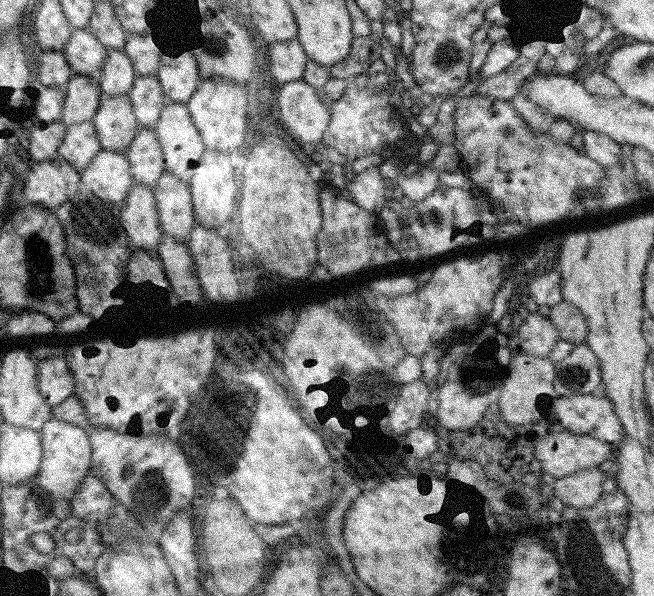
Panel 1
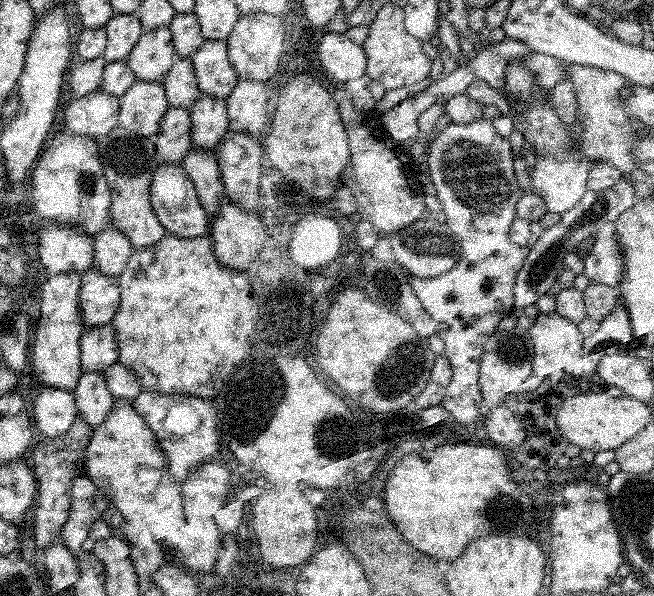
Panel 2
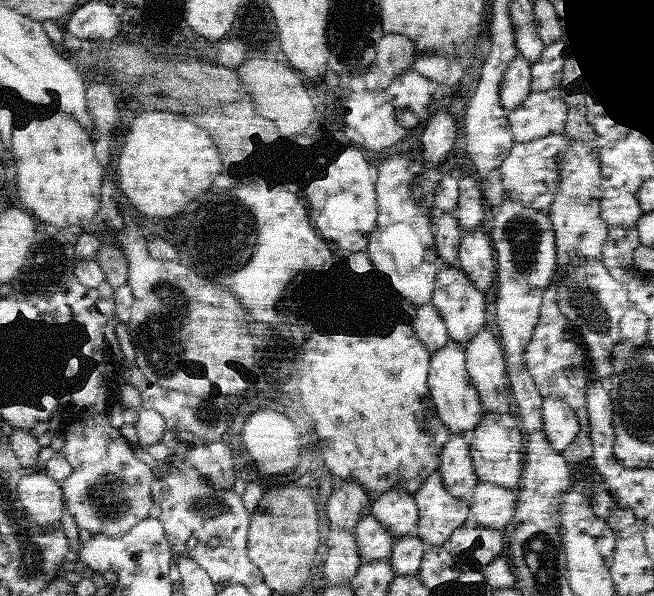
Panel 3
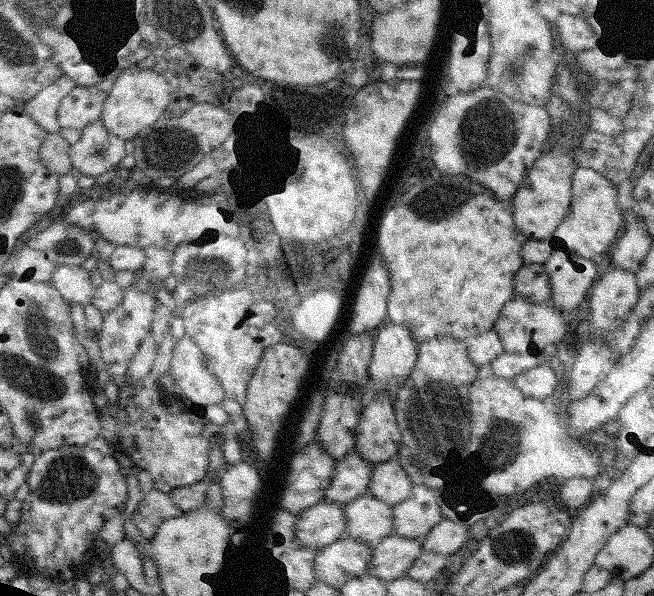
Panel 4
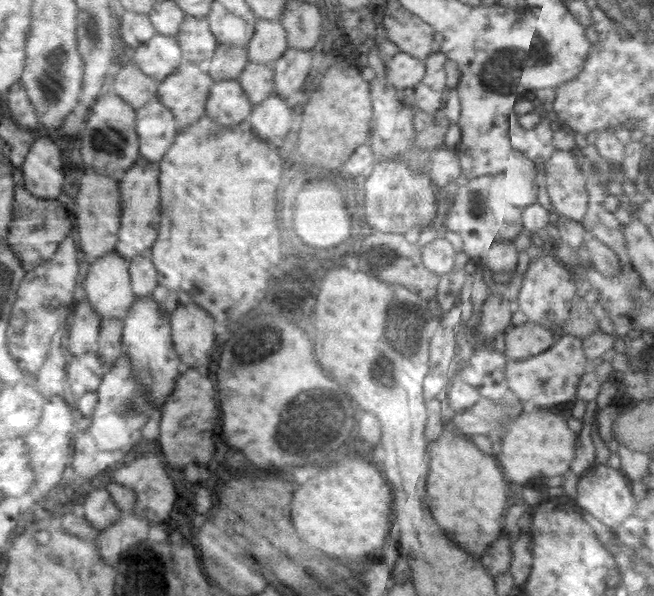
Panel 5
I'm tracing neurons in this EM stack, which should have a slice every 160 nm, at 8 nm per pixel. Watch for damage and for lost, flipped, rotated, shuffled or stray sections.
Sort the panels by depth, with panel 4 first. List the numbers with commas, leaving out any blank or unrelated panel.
4, 1, 2, 3, 5

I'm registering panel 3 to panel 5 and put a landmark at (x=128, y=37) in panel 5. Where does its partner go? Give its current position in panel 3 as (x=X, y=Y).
(x=506, y=571)

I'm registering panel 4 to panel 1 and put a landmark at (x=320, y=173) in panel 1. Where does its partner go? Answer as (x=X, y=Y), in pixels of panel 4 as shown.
(x=238, y=434)

